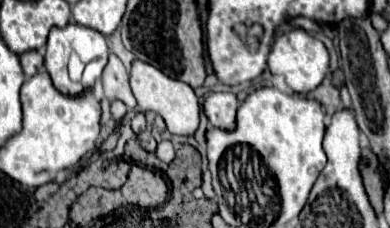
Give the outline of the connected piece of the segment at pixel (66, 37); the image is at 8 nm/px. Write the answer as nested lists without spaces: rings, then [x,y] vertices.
[[[68,23],[66,27],[52,27],[50,29],[50,35],[48,35],[48,43],[46,43],[46,55],[44,55],[44,65],[52,77],[52,83],[54,87],[58,87],[58,91],[62,91],[64,95],[78,95],[82,93],[84,89],[90,89],[96,81],[96,77],[100,77],[102,69],[98,71],[86,71],[82,81],[70,81],[68,79],[68,57],[70,57],[70,51],[76,51],[80,55],[82,61],[90,63],[94,59],[100,59],[104,63],[104,57],[108,55],[108,45],[106,45],[106,39],[102,33],[98,33],[96,29],[90,29],[90,27],[84,27],[84,25],[78,25],[78,23]]]

